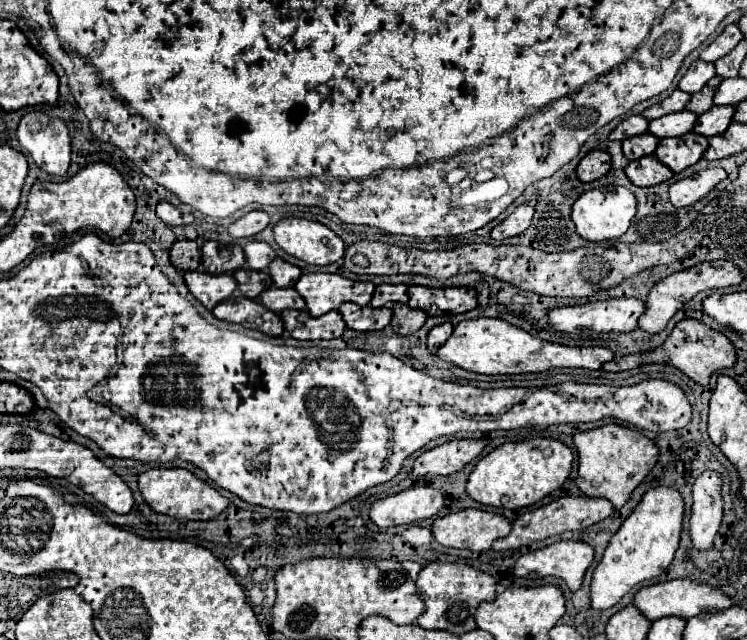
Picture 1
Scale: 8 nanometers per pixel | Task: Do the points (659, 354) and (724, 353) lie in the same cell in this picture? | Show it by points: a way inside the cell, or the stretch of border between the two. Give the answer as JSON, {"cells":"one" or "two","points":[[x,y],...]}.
{"cells":"one","points":[[691,349]]}

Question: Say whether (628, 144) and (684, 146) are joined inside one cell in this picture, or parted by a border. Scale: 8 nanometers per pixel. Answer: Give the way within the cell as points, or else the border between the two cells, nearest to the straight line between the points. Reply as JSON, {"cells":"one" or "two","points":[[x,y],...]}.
{"cells":"two","points":[[654,154],[660,140]]}

